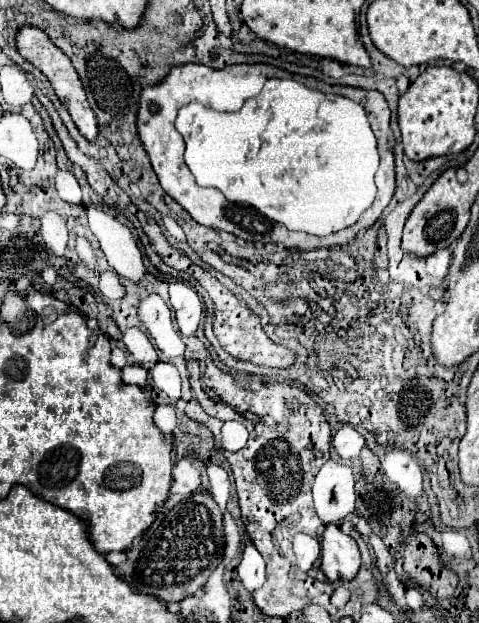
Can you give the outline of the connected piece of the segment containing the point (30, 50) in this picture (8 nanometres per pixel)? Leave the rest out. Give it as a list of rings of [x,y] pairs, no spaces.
[[[24,24],[24,26],[18,30],[18,34],[16,34],[16,48],[18,48],[18,52],[20,52],[28,62],[32,62],[32,64],[48,78],[48,82],[52,84],[52,88],[54,88],[58,100],[64,102],[64,106],[66,106],[66,110],[70,112],[70,116],[72,116],[74,124],[78,126],[80,134],[82,134],[84,138],[88,138],[90,142],[94,142],[94,140],[96,140],[96,134],[98,134],[98,132],[96,132],[96,118],[94,118],[94,112],[92,112],[92,108],[90,108],[90,104],[88,104],[88,100],[86,100],[84,88],[82,88],[82,84],[80,84],[80,78],[78,78],[76,70],[74,70],[70,58],[68,58],[60,48],[56,48],[56,46],[52,44],[52,40],[50,40],[40,28],[36,28],[36,26],[32,26],[32,24]]]

